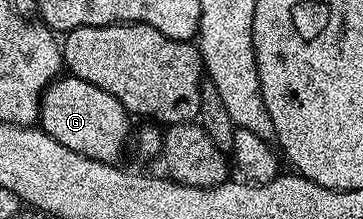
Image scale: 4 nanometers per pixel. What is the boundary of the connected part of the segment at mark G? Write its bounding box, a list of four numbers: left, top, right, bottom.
[39,75,130,163]

